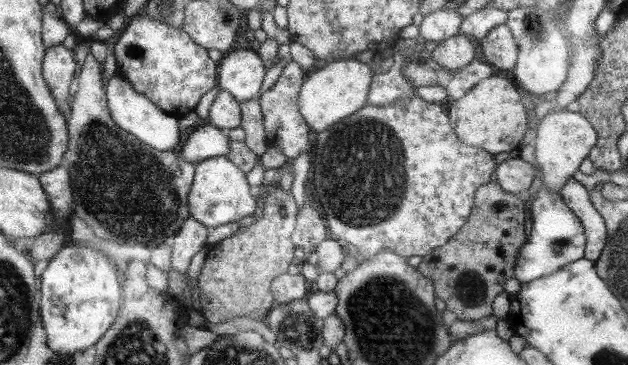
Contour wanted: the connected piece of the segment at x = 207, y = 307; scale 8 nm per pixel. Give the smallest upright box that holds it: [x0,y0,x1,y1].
[197,185,298,323]

